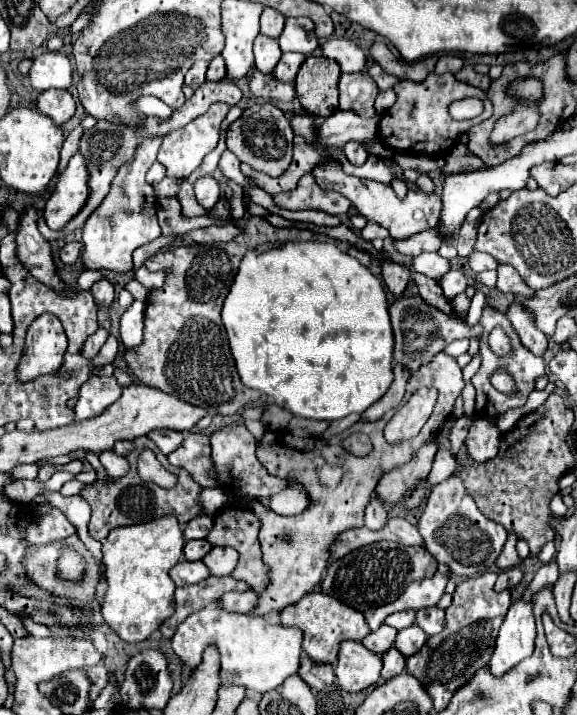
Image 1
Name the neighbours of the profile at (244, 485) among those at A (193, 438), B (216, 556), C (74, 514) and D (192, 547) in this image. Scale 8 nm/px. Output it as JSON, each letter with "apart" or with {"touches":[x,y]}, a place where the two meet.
{"A":{"touches":[212,461]},"B":"apart","C":"apart","D":"apart"}

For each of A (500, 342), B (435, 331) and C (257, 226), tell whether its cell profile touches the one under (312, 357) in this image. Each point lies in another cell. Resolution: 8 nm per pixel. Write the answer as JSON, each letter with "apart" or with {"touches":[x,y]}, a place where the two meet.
{"A":"apart","B":{"touches":[392,333]},"C":{"touches":[227,335]}}

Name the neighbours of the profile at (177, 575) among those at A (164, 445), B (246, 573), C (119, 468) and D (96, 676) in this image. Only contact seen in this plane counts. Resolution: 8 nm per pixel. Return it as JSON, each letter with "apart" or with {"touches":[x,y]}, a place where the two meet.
{"A":"apart","B":"apart","C":"apart","D":"apart"}

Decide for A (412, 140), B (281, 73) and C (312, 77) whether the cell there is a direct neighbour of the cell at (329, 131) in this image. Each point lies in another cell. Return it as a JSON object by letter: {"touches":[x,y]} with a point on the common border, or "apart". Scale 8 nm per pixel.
{"A":{"touches":[377,127]},"B":"apart","C":{"touches":[329,115]}}

